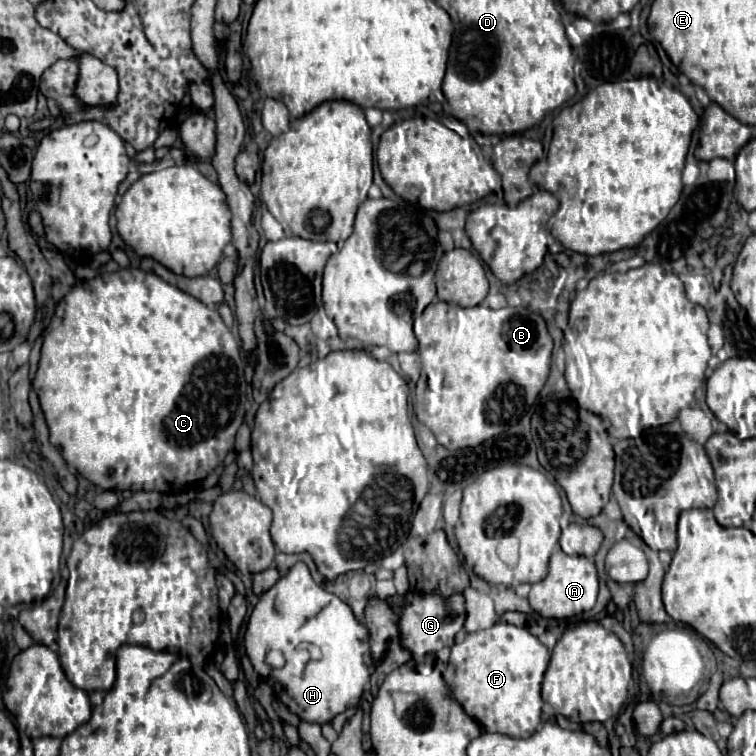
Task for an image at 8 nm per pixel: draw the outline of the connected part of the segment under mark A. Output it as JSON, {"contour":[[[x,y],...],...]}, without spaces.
{"contour":[[[555,551],[549,559],[549,573],[543,581],[535,583],[529,593],[529,605],[535,613],[547,619],[567,619],[585,611],[591,611],[597,599],[599,579],[593,559],[571,557],[563,551]]]}

